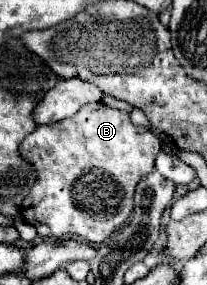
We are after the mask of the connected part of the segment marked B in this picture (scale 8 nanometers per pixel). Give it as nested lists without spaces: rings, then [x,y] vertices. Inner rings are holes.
[[[89,103],[69,119],[51,125],[39,125],[23,139],[19,147],[21,155],[37,167],[37,183],[31,187],[19,213],[37,229],[39,237],[63,237],[71,233],[91,243],[103,243],[127,221],[133,209],[135,187],[143,175],[153,171],[159,149],[161,147],[155,133],[133,125],[129,113],[111,109],[105,103]]]

